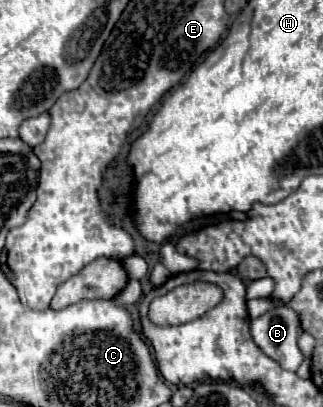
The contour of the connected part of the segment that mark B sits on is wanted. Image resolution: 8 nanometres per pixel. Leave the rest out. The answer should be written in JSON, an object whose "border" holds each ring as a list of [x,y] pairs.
{"border":[[[274,306],[266,314],[252,318],[250,332],[256,346],[284,370],[294,372],[302,364],[304,354],[298,348],[302,326],[298,314],[290,310],[290,306]]]}

